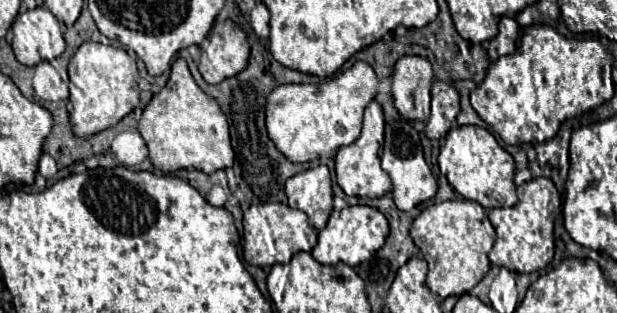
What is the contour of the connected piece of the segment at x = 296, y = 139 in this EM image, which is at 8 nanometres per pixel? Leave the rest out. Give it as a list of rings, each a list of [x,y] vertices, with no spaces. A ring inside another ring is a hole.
[[[357,61],[341,75],[317,85],[279,85],[267,97],[267,133],[275,147],[293,163],[305,163],[351,145],[361,133],[363,109],[377,95],[379,79],[373,67]]]

